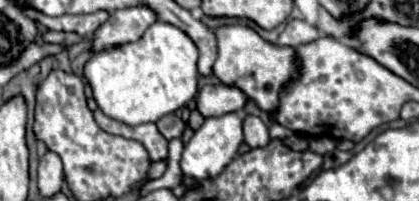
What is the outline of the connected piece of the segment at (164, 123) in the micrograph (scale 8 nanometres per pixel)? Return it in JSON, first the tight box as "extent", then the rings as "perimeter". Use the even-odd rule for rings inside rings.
{"extent":[157,115,185,141],"perimeter":[[[165,115],[165,117],[161,117],[161,119],[157,121],[157,129],[159,129],[159,133],[161,133],[167,141],[171,141],[171,139],[183,135],[185,123],[183,123],[177,115]]]}

